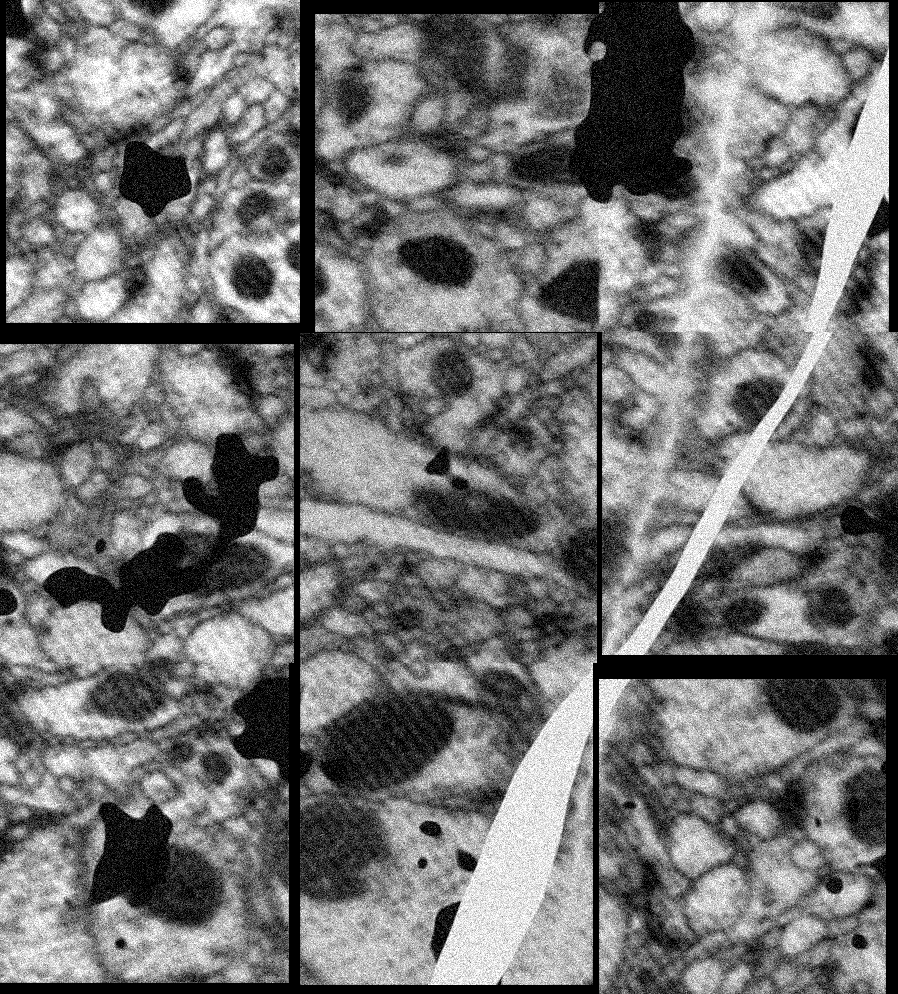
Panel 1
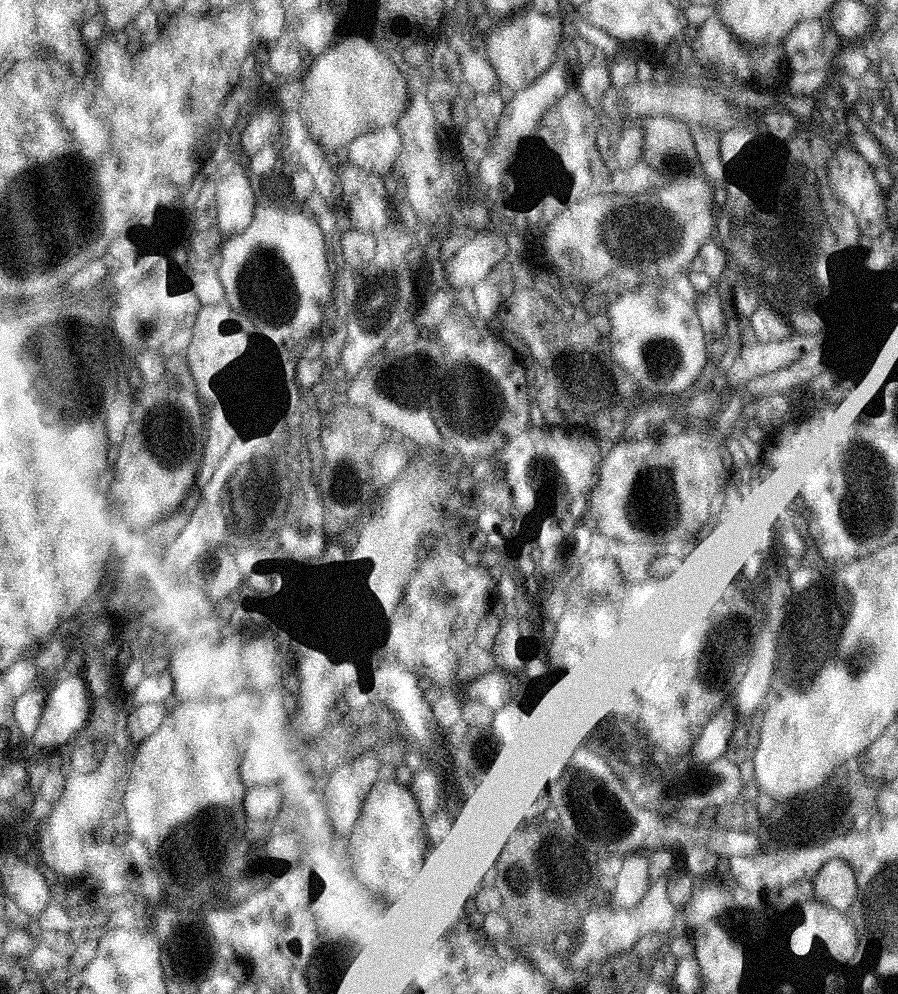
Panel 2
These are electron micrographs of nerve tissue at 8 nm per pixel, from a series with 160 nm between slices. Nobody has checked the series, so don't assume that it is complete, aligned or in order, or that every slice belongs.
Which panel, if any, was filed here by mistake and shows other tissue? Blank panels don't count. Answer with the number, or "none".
none

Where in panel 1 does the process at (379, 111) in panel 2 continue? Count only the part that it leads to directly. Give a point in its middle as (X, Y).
(91, 640)

